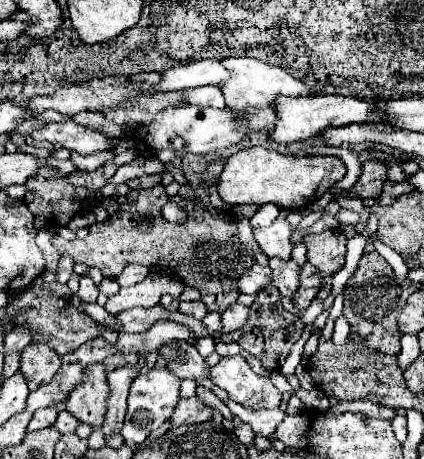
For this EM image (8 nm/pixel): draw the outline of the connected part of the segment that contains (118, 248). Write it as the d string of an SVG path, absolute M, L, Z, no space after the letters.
M155 184L149 190L129 190L127 194L127 204L121 204L119 210L107 218L107 222L101 224L93 224L89 226L89 234L79 240L63 240L61 236L53 238L53 246L57 248L59 256L71 256L77 264L85 264L85 266L97 266L105 278L117 278L123 270L123 266L127 264L143 264L149 266L155 262L161 262L163 266L167 266L169 272L173 272L179 280L183 280L187 286L193 286L201 292L201 300L207 308L207 312L223 312L227 310L231 304L237 302L239 292L235 292L235 284L237 278L253 266L253 258L245 252L245 248L239 244L237 238L237 228L235 222L231 218L231 214L227 212L217 212L217 210L203 210L199 208L195 202L189 202L189 218L183 224L169 224L163 216L161 210L163 206L169 202L169 196L165 194L163 184Z

